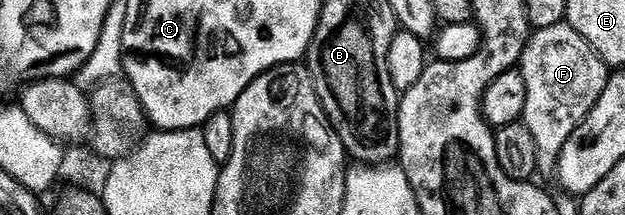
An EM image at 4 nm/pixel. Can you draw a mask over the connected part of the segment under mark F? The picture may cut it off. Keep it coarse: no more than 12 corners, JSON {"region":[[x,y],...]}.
{"region":[[564,22],[530,33],[521,122],[539,172],[601,98],[609,65]]}

